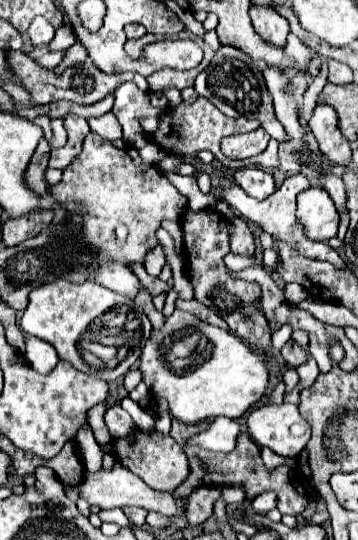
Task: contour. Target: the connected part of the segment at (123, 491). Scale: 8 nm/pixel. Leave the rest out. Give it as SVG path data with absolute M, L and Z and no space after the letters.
M114 461L112 469L86 473L84 481L78 485L78 495L84 497L90 505L96 505L100 509L114 509L114 507L134 505L134 507L142 507L142 509L148 509L148 511L156 511L164 517L182 515L184 509L186 509L186 499L184 497L174 499L172 493L162 493L162 491L150 489L146 483L142 483L142 479L138 475L134 475L130 469L126 469L120 461Z

